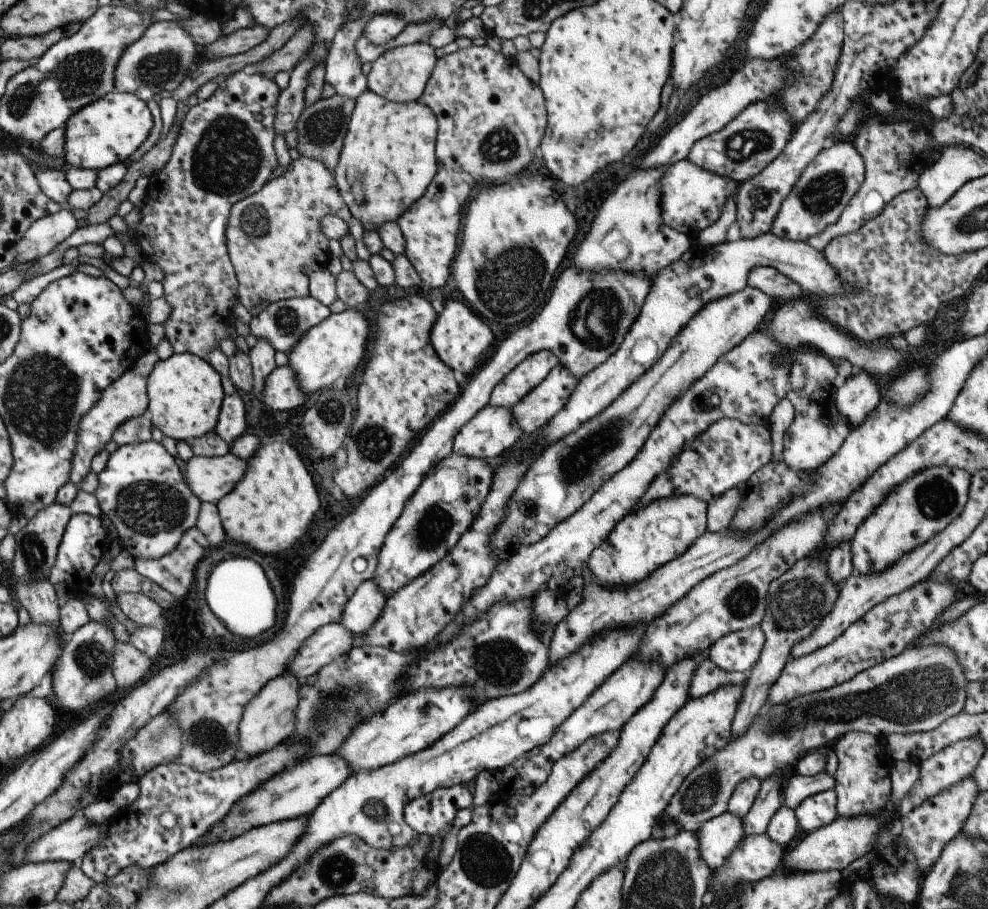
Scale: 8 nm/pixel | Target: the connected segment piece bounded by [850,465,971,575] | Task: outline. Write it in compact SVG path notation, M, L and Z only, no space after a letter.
M947 465L923 467L919 472L909 475L890 490L881 504L877 505L855 529L850 540L852 568L862 575L881 573L883 569L893 565L902 554L909 553L910 550L933 537L935 533L941 532L963 510L968 499L970 478L971 474L967 471Z

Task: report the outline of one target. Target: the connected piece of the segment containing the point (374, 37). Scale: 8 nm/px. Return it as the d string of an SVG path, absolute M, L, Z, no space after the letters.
M377 13L368 20L362 36L373 44L382 45L394 39L405 25L406 20L401 13Z

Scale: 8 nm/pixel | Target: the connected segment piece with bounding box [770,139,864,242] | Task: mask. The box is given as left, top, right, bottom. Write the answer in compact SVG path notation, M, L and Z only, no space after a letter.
M851 140L824 146L803 169L791 190L781 201L770 226L770 233L790 241L803 241L819 234L823 227L833 224L847 206L864 179L864 162Z

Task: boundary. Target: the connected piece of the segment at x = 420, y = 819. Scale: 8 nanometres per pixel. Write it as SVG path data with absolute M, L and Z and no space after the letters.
M465 786L438 788L411 799L402 810L405 822L419 835L445 833L456 812L472 807L472 794Z

